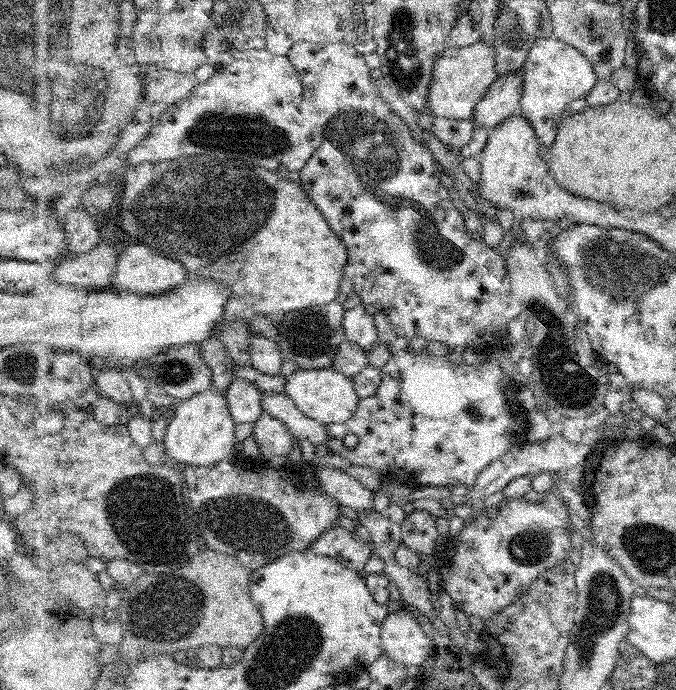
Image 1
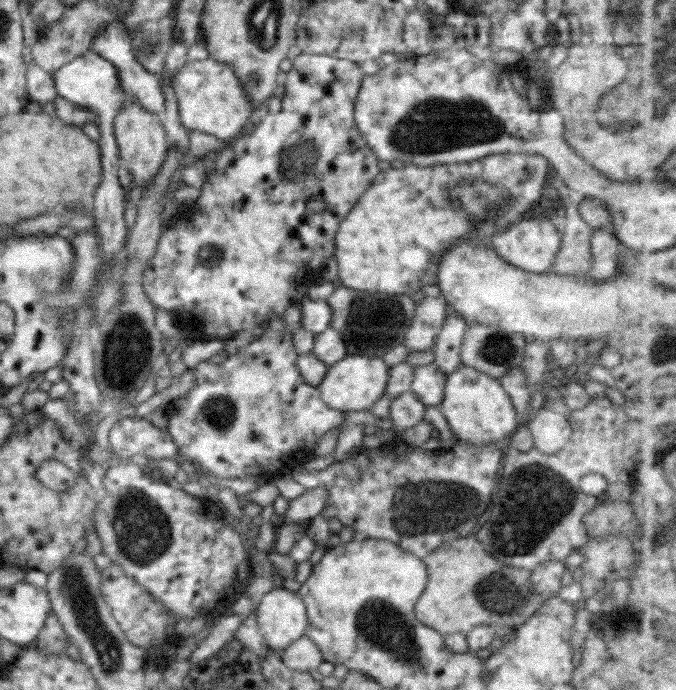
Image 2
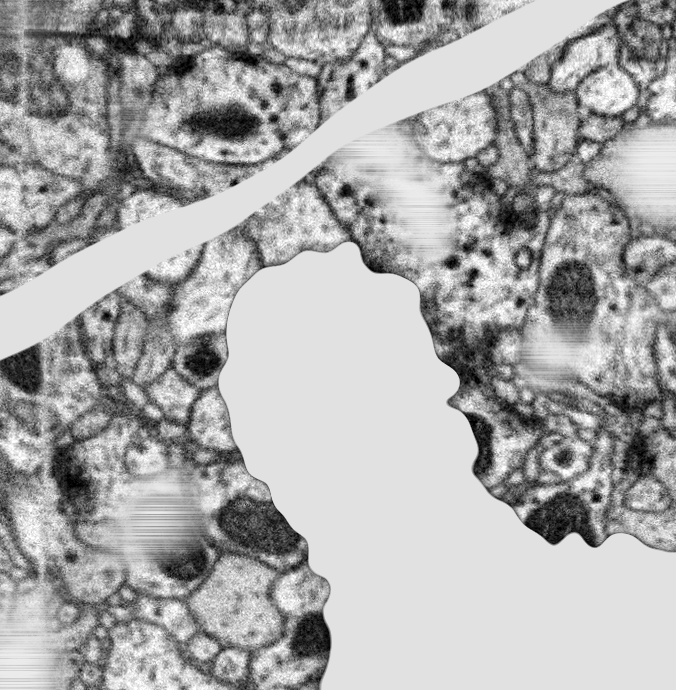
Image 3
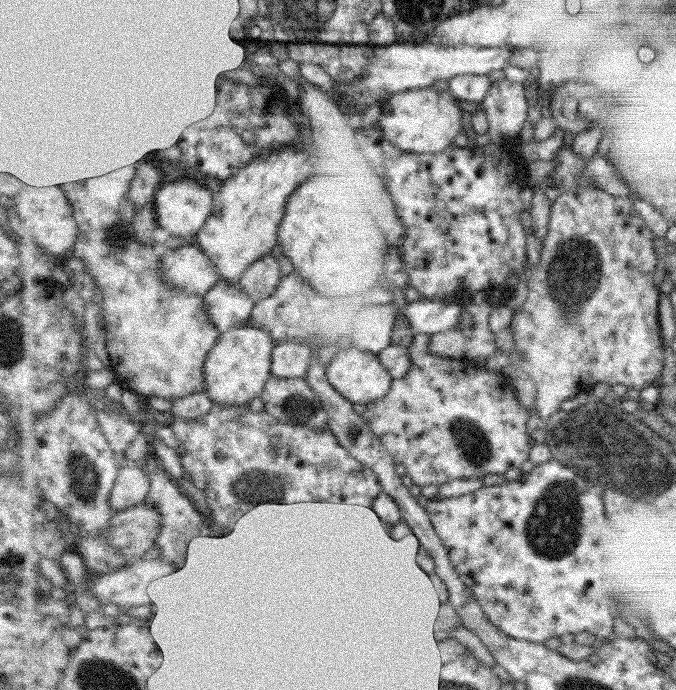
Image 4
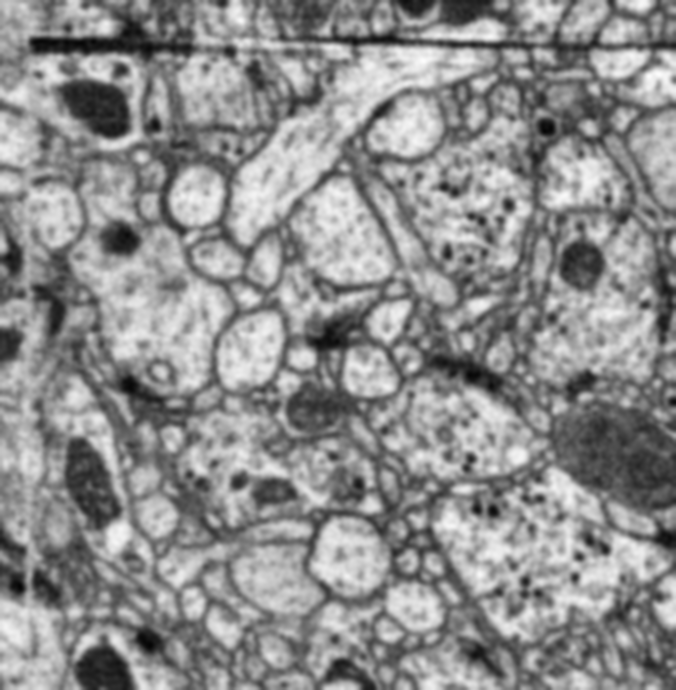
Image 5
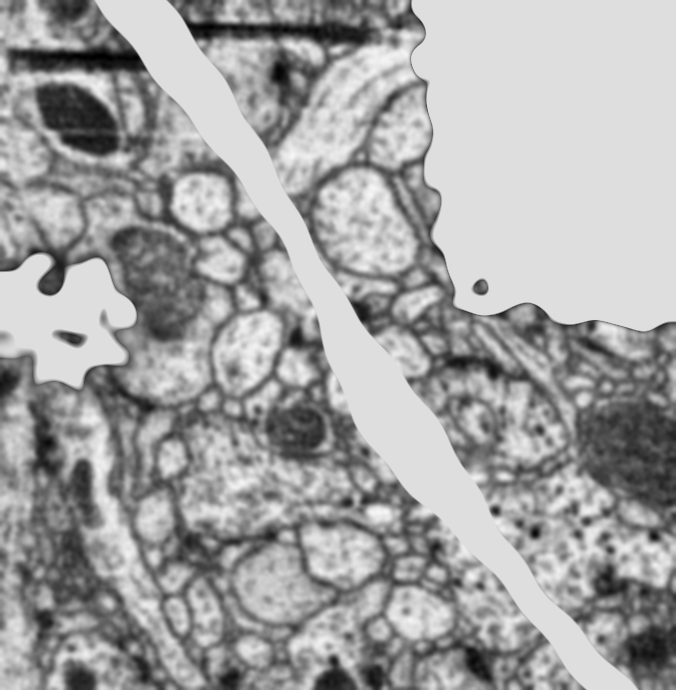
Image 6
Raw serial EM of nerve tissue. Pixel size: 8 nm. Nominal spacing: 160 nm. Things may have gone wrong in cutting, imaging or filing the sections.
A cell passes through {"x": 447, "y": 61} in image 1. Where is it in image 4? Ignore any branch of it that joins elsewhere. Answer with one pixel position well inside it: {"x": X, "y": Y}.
{"x": 423, "y": 121}

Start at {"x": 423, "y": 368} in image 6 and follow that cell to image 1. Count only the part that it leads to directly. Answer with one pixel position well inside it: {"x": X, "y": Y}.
{"x": 327, "y": 396}

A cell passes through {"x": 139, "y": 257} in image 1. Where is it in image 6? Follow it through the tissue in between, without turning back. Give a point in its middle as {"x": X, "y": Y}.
{"x": 202, "y": 203}

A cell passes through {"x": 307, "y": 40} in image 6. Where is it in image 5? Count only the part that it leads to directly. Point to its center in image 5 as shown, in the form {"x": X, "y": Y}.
{"x": 305, "y": 82}

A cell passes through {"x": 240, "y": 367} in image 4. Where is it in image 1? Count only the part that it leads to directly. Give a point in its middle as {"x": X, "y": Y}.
{"x": 201, "y": 434}

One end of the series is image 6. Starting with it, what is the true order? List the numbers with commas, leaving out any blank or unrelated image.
6, 5, 4, 3, 2, 1

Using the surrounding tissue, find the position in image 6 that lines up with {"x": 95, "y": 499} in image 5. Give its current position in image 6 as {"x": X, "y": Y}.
{"x": 82, "y": 508}

